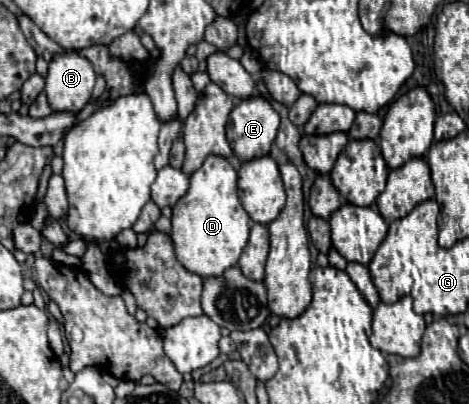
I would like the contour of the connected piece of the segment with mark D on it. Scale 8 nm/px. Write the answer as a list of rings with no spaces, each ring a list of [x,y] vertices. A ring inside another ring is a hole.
[[[208,156],[202,168],[190,176],[188,194],[176,202],[172,212],[170,238],[174,242],[176,258],[186,270],[202,278],[218,278],[228,268],[238,264],[240,254],[248,242],[250,224],[250,216],[238,198],[236,170],[226,158]]]

